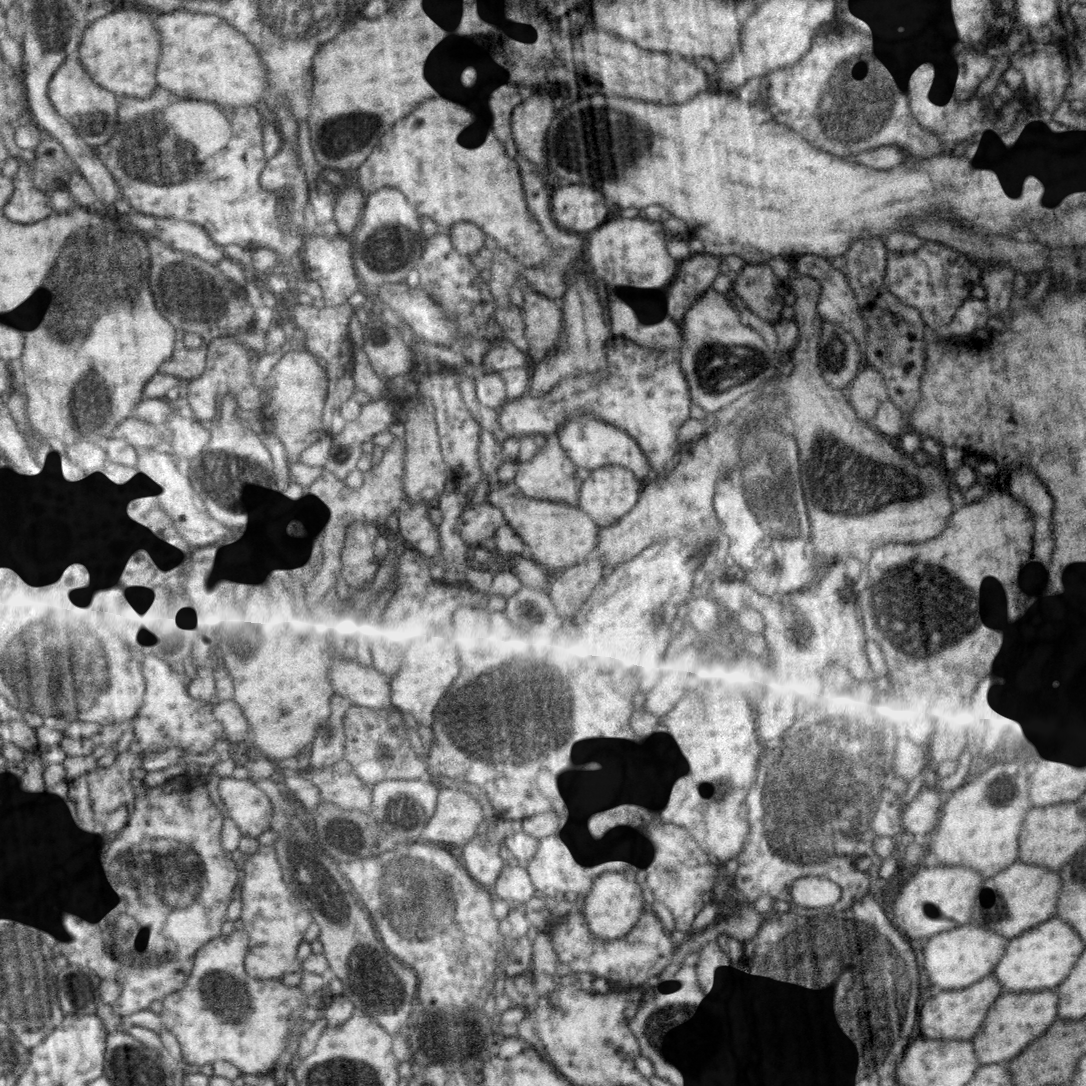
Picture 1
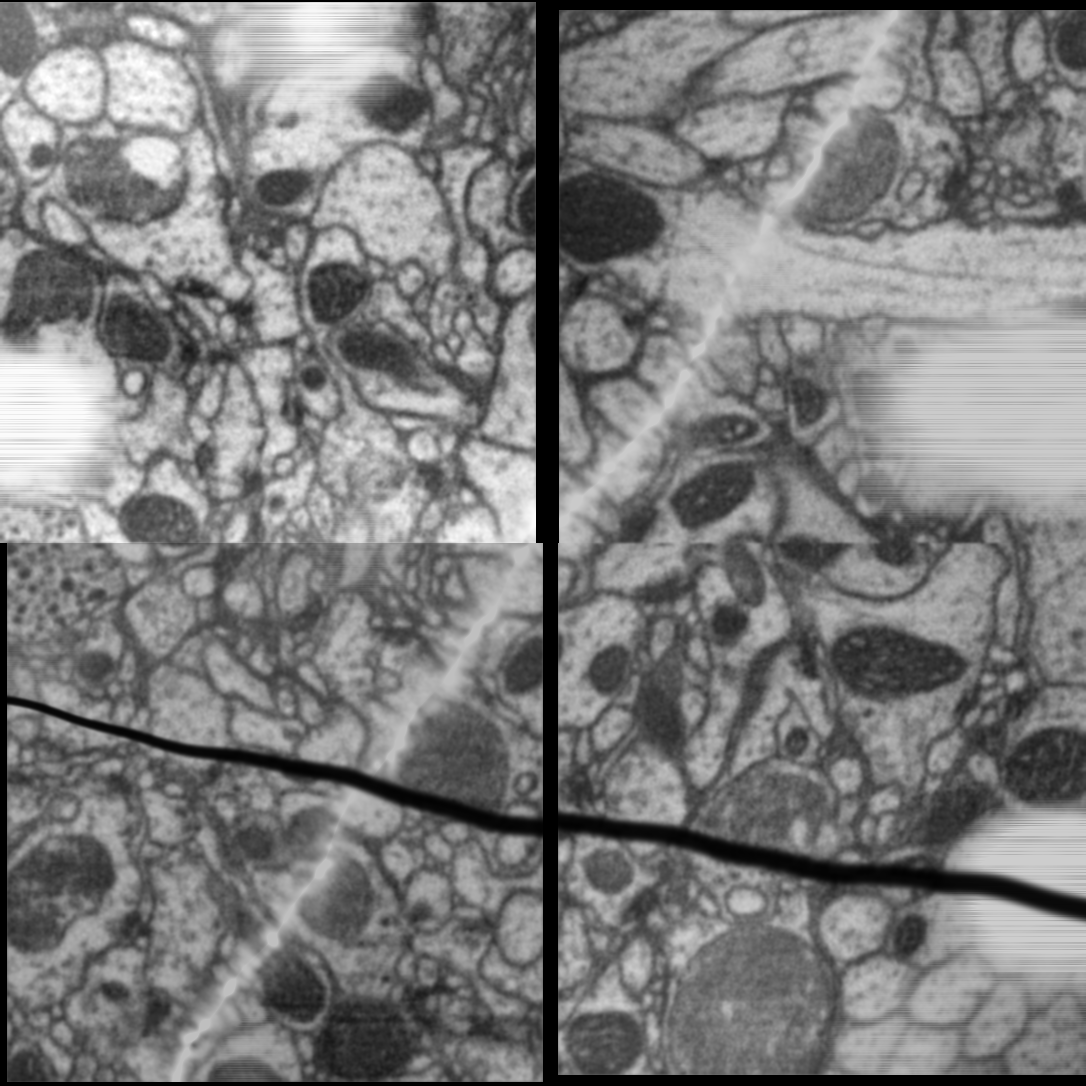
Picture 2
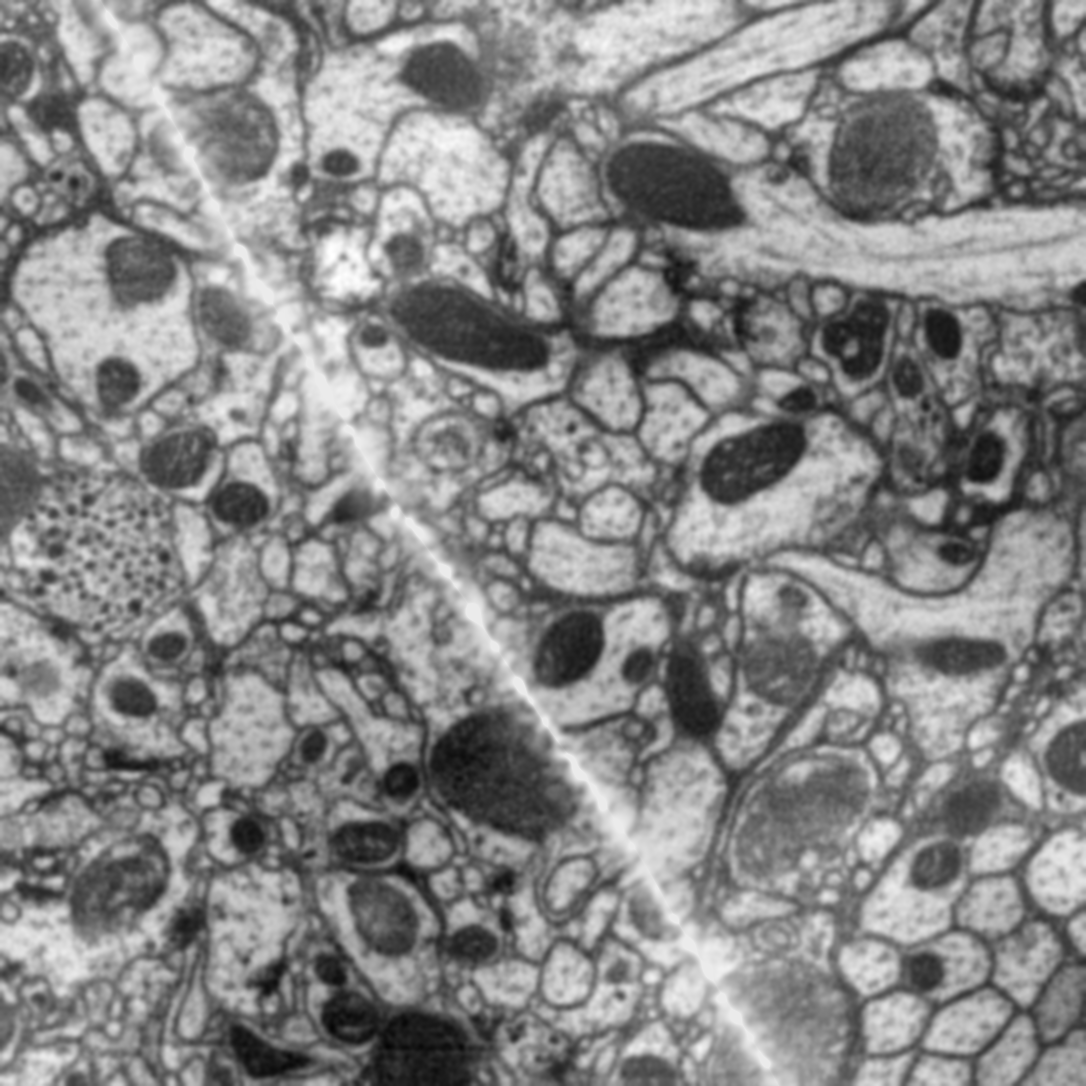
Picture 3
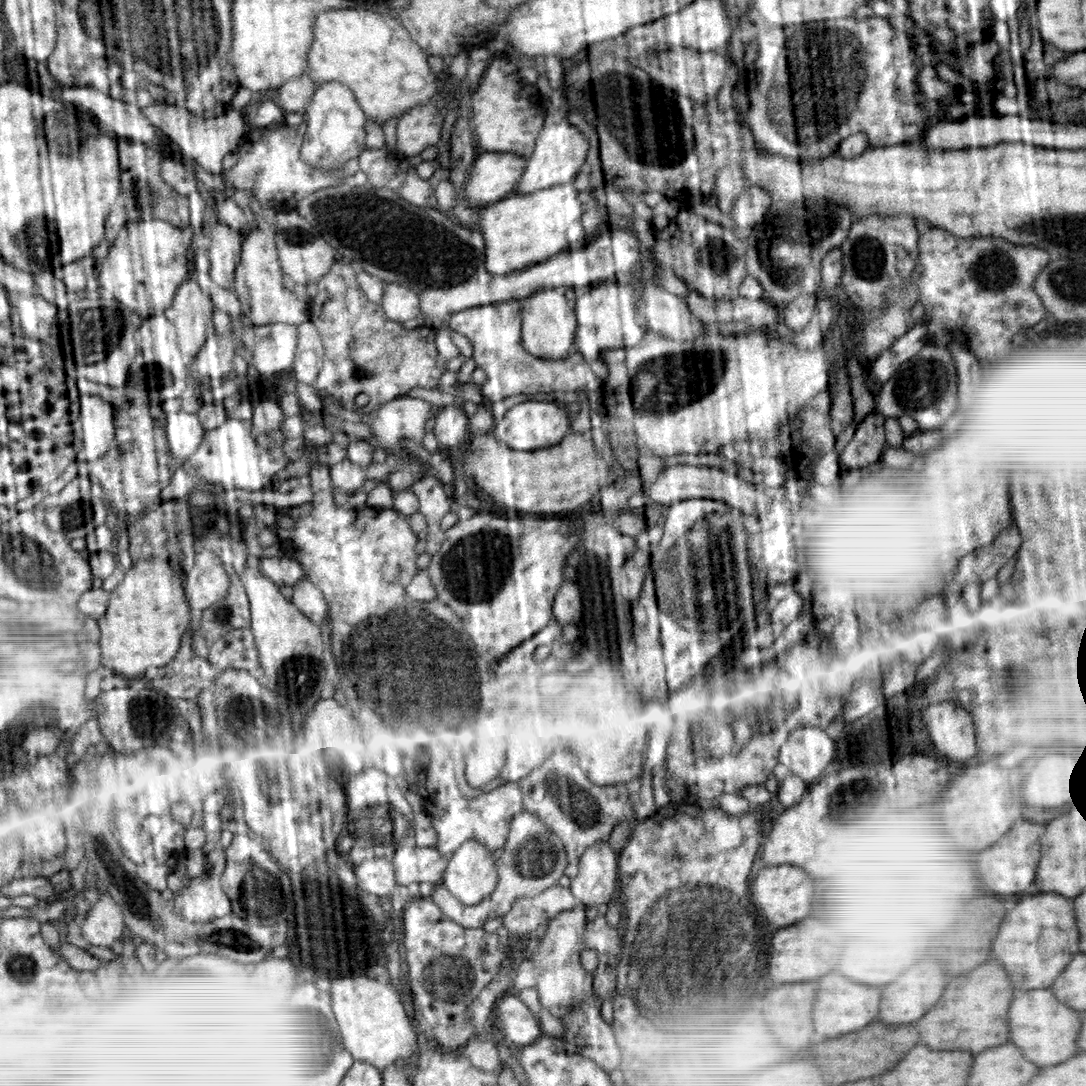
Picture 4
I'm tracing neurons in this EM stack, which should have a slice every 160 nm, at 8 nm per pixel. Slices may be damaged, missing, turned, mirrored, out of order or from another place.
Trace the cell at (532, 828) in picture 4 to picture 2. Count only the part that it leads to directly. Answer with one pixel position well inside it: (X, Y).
(569, 961)

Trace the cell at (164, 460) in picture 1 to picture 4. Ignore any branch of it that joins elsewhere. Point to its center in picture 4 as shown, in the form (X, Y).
(95, 429)

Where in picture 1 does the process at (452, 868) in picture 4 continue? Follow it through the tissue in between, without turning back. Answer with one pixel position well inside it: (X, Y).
(615, 904)

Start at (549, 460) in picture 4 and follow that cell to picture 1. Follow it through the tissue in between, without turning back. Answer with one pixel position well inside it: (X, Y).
(558, 535)

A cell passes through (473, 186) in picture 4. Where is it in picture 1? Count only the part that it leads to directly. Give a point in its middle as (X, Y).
(579, 209)

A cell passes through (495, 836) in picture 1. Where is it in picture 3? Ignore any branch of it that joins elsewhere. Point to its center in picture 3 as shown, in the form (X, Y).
(444, 886)

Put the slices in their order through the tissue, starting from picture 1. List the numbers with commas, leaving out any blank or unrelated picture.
1, 2, 3, 4

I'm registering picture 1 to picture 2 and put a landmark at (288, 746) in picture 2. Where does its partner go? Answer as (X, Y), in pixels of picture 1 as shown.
(377, 695)

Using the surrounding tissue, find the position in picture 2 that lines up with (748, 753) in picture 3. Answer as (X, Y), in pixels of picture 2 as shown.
(713, 768)

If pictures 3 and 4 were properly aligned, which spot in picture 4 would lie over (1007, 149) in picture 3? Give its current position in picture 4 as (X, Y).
(943, 79)

